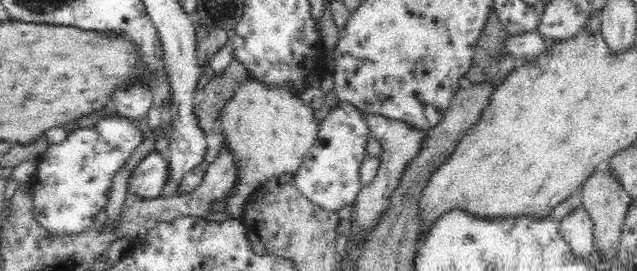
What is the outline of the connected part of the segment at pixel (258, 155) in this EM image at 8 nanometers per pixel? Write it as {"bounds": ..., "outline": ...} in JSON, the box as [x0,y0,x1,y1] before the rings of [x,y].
{"bounds":[219,79,321,219],"outline":[[[256,79],[236,88],[219,119],[229,147],[235,151],[238,166],[238,181],[233,192],[226,197],[225,209],[234,219],[239,219],[243,206],[255,189],[271,176],[297,172],[311,148],[319,142],[321,123],[315,118],[315,110],[303,102],[299,93],[285,87],[271,87]]]}

